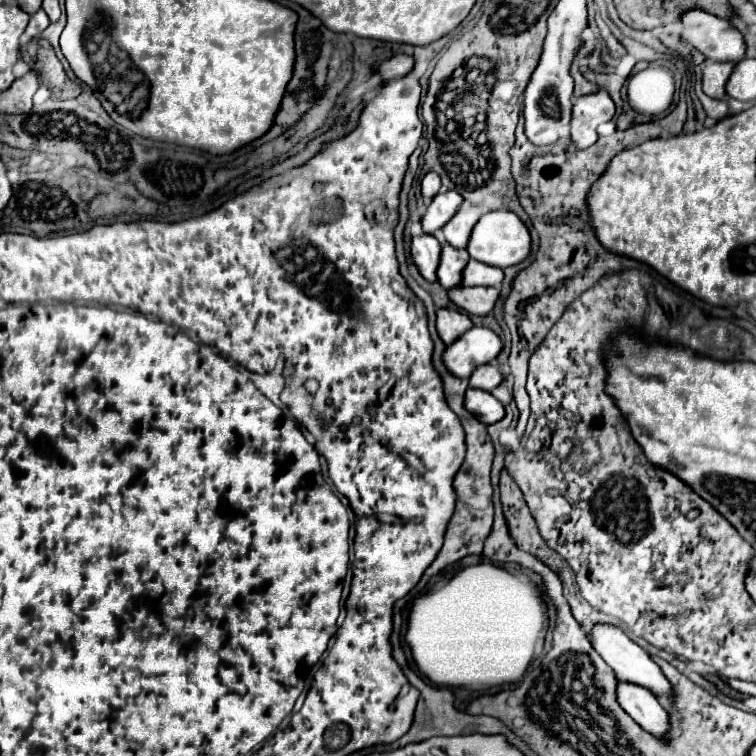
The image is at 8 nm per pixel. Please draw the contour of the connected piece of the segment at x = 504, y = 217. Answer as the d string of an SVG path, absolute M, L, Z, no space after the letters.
M498 209L482 215L476 227L472 229L470 243L468 243L468 253L472 259L500 269L522 263L530 255L530 251L532 251L532 237L528 227L522 223L522 219L516 213L508 209Z

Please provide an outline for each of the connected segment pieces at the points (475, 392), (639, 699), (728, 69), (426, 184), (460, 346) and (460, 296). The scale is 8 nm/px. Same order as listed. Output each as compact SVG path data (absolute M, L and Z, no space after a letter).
M466 389L466 397L464 397L464 407L484 425L496 423L504 417L504 405L488 391L482 389Z
M618 681L618 703L648 733L666 739L670 733L670 715L660 701L644 687Z
M708 61L704 65L704 75L702 75L704 93L712 99L726 99L726 83L732 75L732 69L734 69L732 63Z
M428 173L422 179L422 197L430 201L438 191L440 191L440 177L436 173Z
M472 327L444 351L444 363L456 377L468 379L478 365L490 363L502 351L504 341L488 327Z
M458 287L448 291L450 299L470 315L488 315L494 311L494 305L500 297L496 287Z

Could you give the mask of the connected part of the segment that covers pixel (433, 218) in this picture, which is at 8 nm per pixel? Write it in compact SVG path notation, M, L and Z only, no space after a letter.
M452 191L438 193L432 199L426 215L422 217L424 233L434 235L436 231L440 231L442 225L446 225L448 217L452 217L452 213L456 213L456 209L460 209L460 205L462 205L462 201L460 201L458 193L452 193Z

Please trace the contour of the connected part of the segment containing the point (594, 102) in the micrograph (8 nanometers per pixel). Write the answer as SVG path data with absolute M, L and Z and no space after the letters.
M606 91L588 93L582 97L574 97L572 105L572 123L570 123L570 139L576 149L586 149L598 139L596 127L600 123L614 117L616 107Z

